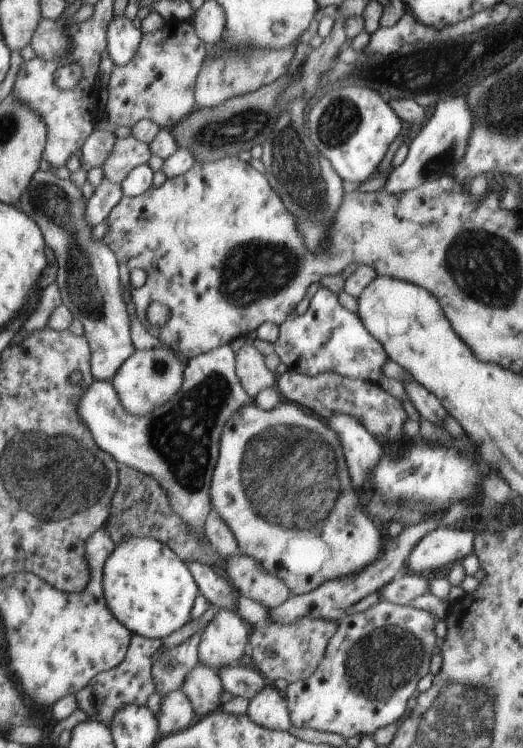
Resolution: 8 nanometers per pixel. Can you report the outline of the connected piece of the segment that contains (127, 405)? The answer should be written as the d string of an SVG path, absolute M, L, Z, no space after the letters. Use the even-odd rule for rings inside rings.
M168 345L152 350L136 349L135 354L123 363L110 383L124 410L134 416L143 416L154 412L175 396L183 383L182 370L184 366L180 364L179 354Z

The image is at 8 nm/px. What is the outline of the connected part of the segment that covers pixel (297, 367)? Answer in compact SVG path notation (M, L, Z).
M320 287L308 301L304 314L288 317L279 326L274 350L290 371L316 376L324 372L336 372L350 380L377 383L384 376L382 366L388 356L383 346L366 330L355 312L346 310L338 295L326 287Z

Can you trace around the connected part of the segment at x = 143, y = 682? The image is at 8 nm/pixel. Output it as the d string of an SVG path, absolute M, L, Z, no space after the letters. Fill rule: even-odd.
M133 635L127 658L118 667L114 667L108 672L100 672L91 680L90 684L76 693L78 708L82 712L86 712L87 720L100 720L100 722L110 726L114 714L122 706L126 706L126 704L145 706L150 694L155 692L154 678L151 675L152 658L154 658L154 654L158 654L158 649L161 646L161 639Z

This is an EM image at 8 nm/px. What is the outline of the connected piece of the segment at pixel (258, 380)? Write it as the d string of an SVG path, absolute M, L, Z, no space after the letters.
M243 345L236 356L238 377L252 398L264 389L276 386L277 375L266 368L265 356L254 345Z

